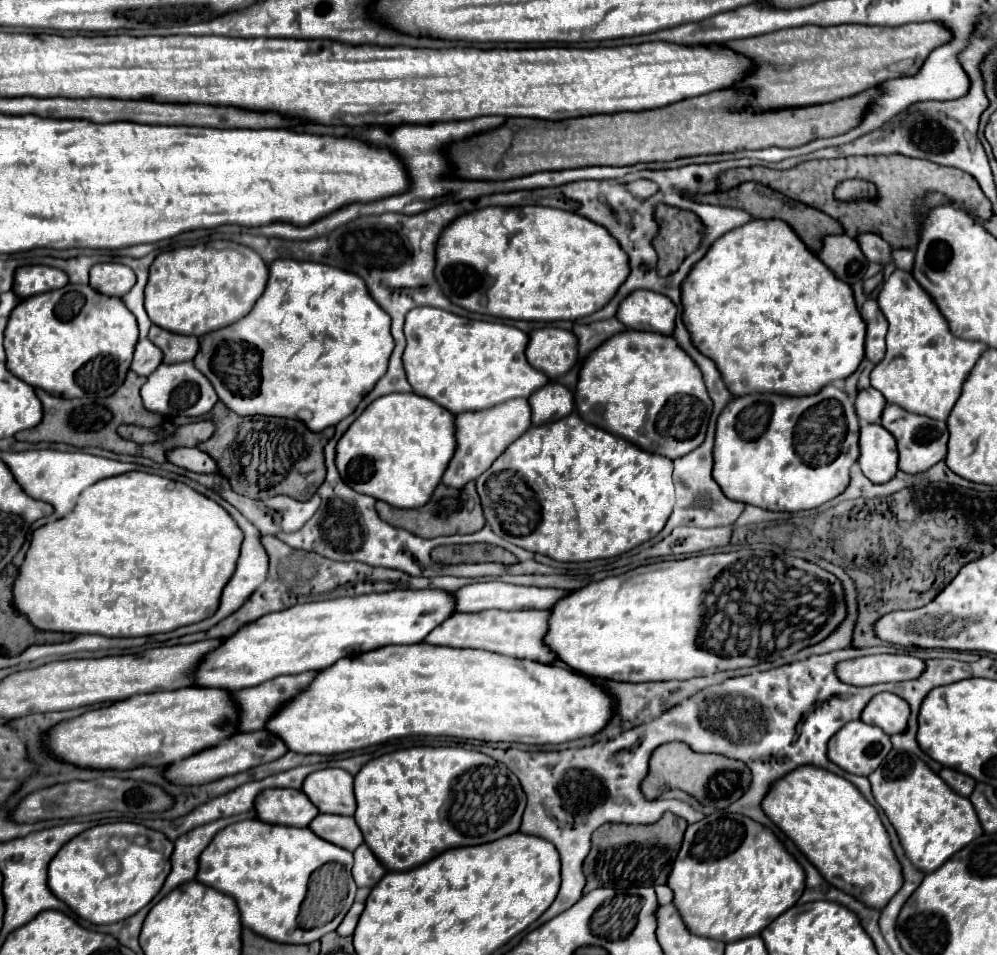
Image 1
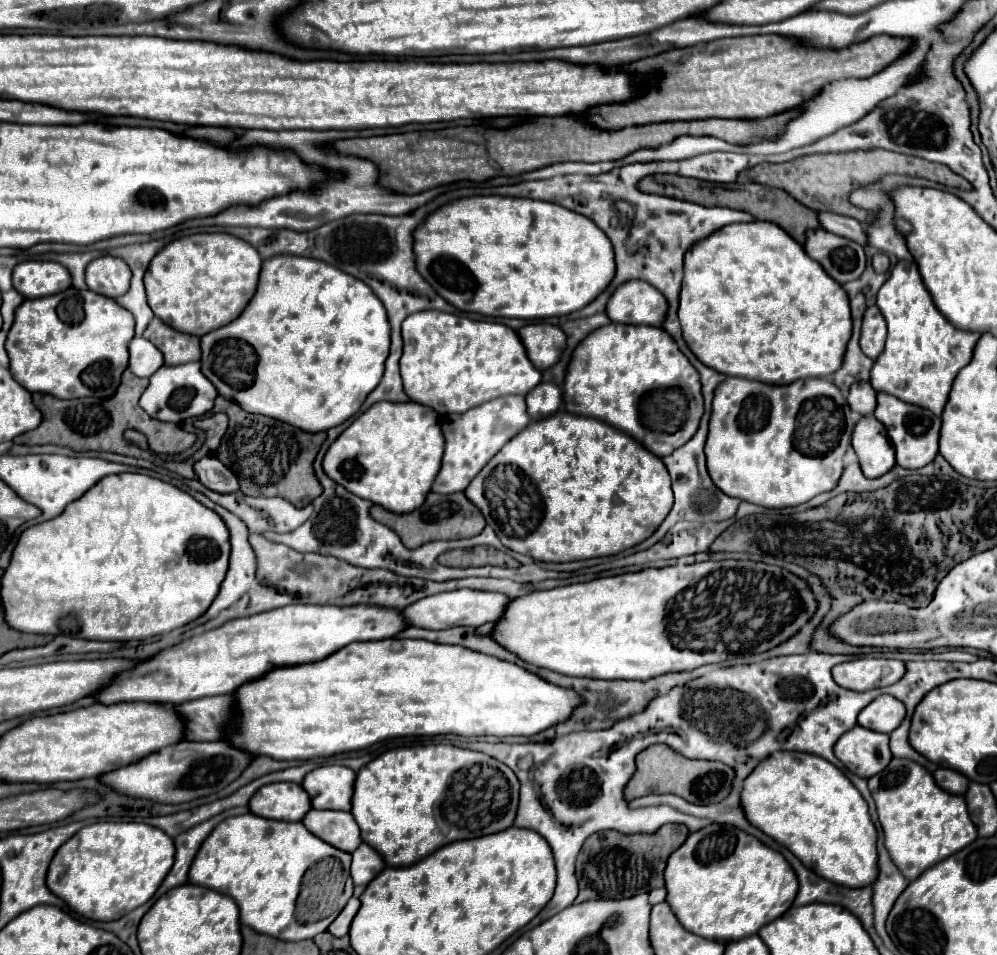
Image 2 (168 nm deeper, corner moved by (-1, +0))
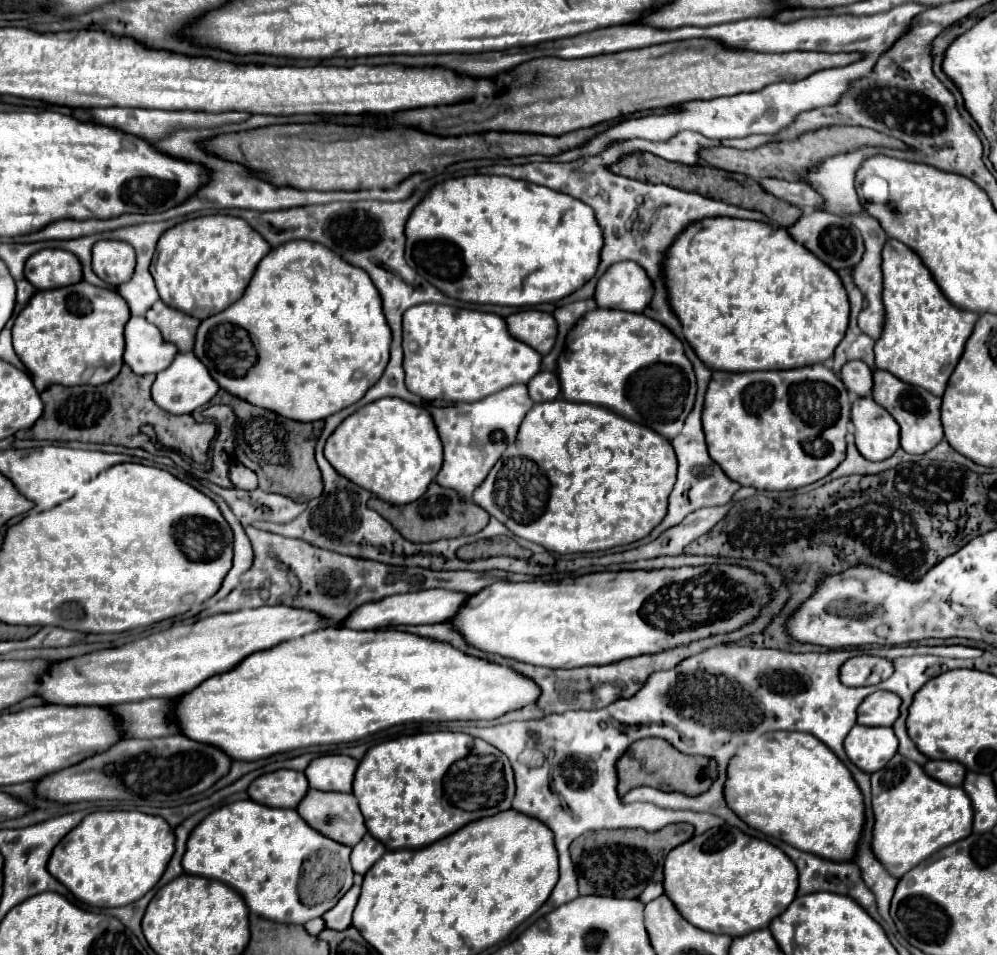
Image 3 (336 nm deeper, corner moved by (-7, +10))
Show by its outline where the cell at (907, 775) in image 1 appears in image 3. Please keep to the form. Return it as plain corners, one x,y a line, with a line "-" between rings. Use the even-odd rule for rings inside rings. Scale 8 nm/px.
895,754
885,768
871,774
871,790
873,790
873,812
875,812
875,826
873,826
873,852
885,864
885,868
895,876
901,878
913,866
929,858
933,852
967,838
973,832
973,808
965,790
957,786
947,786
935,778
929,778
917,762

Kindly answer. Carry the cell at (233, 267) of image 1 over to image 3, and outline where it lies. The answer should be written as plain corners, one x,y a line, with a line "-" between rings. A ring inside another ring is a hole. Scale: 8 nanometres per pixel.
201,216
169,228
157,242
153,280
167,306
203,320
219,314
243,296
257,264
271,246
245,220
233,216

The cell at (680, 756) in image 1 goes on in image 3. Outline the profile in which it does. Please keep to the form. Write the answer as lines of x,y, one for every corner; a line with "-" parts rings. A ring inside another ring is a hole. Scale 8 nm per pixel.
645,738
637,740
617,762
617,774
619,774
619,786
617,786
619,796
625,796
631,788
637,786
653,786
665,792
675,790
687,796
697,796
711,788
719,772
717,772
717,762
713,762
713,758
681,754
673,744
669,744
663,738

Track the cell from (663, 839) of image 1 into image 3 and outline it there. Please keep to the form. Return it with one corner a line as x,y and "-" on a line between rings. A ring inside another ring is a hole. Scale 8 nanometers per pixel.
669,824
659,832
647,830
597,830
585,832
571,844
571,858
577,862
579,894
599,894
615,898
637,898
645,886
663,882
665,856
679,844
693,838
693,826

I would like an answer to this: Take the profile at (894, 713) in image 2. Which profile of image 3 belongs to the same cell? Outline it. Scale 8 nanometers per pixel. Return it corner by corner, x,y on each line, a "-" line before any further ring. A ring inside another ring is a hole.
875,692
857,710
857,722
863,726
893,726
899,718
901,698
893,692

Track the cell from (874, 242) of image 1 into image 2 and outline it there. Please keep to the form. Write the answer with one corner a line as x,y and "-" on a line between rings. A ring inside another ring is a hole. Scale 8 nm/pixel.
817,212
817,218
819,218
819,224
825,230
835,232
839,236
845,236
845,238
851,238
851,240
863,244
863,226
855,218
833,214
833,212

